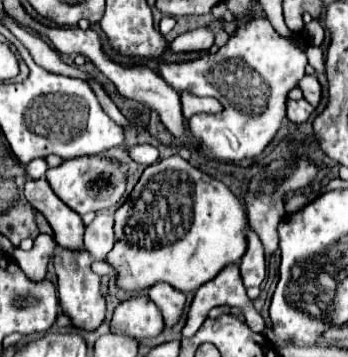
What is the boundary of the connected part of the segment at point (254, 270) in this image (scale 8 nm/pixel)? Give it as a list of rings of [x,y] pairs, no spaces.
[[[247,229],[247,253],[243,255],[239,269],[241,269],[241,279],[245,287],[259,287],[261,281],[265,279],[265,257],[263,257],[263,245],[259,243],[259,237]]]

